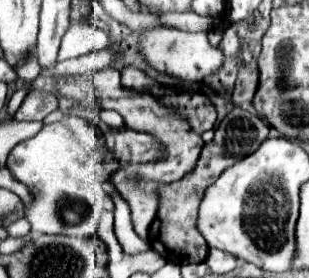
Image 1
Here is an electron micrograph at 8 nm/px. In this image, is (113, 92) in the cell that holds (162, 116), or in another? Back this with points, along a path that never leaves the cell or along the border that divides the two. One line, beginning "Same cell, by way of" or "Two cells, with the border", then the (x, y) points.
Same cell, by way of (146, 103), (115, 93)

